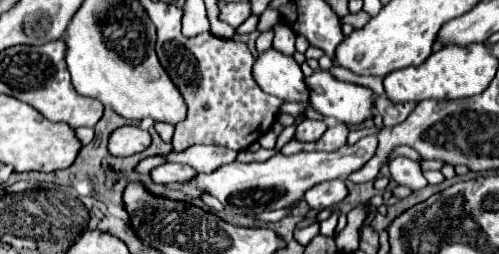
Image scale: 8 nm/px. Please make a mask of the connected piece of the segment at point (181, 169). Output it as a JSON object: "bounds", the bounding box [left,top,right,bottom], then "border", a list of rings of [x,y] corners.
{"bounds":[151,163,197,183],"border":[[[167,163],[151,171],[155,183],[187,183],[195,175],[197,171],[191,165],[179,165],[179,163]]]}

